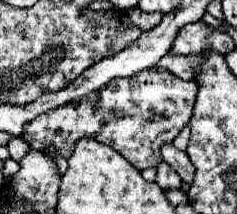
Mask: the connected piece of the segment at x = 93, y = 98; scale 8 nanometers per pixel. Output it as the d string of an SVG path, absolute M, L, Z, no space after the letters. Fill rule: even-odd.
M148 67L138 75L110 81L102 91L86 95L86 99L38 115L26 123L22 139L38 151L52 145L68 157L76 139L94 137L118 151L138 171L156 167L158 161L162 161L160 145L174 141L180 129L190 121L196 89L198 85L194 81L184 81L156 67Z

